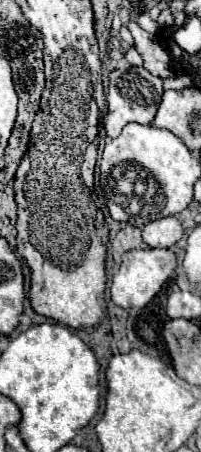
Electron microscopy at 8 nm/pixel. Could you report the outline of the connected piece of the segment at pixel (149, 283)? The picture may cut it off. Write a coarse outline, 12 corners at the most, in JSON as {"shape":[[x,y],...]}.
{"shape":[[170,249],[122,255],[112,279],[118,307],[148,305],[176,269]]}

